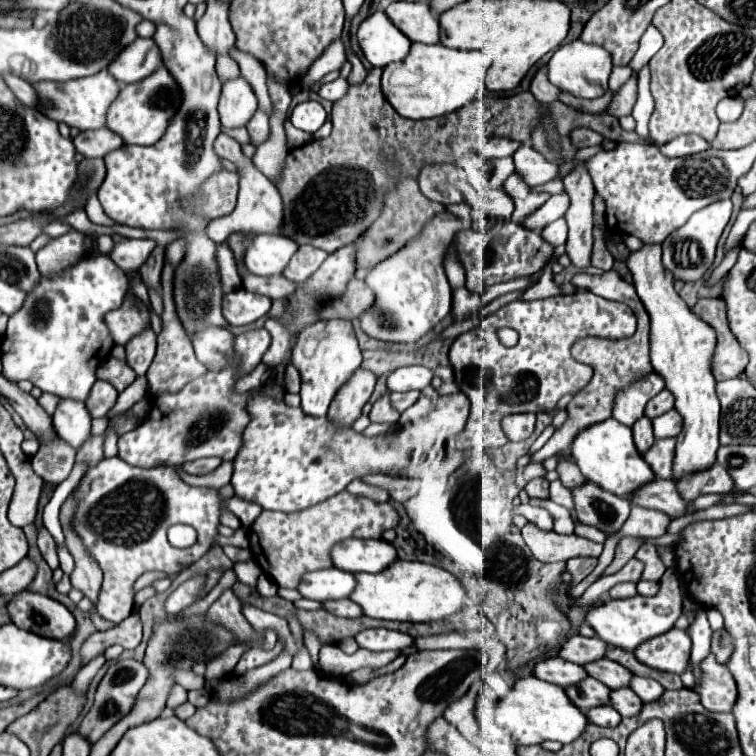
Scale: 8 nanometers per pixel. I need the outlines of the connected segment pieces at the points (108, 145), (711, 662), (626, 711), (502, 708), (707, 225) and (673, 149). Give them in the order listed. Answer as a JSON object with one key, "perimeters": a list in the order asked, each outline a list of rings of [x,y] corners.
{"perimeters":[[[[104,126],[104,128],[98,128],[98,130],[80,132],[74,138],[74,146],[86,158],[104,158],[112,150],[122,148],[124,146],[124,140],[116,132],[112,132],[112,130],[108,130]]],[[[716,656],[704,658],[700,664],[702,680],[698,694],[708,712],[731,713],[737,699],[737,686],[727,666],[716,662]]],[[[620,688],[620,690],[612,690],[610,694],[610,704],[622,714],[622,716],[636,716],[640,714],[640,698],[636,698],[636,692],[632,692],[630,688]]],[[[534,676],[514,682],[508,696],[496,706],[496,722],[506,732],[510,732],[516,744],[524,744],[524,746],[542,744],[544,740],[574,742],[584,734],[584,728],[590,724],[588,716],[580,708],[572,706],[564,688]]],[[[720,200],[716,204],[710,204],[706,208],[702,208],[700,212],[692,214],[690,220],[678,228],[672,236],[668,236],[664,240],[662,246],[662,264],[666,270],[672,272],[674,280],[682,280],[682,282],[696,282],[700,280],[708,268],[714,262],[714,254],[716,254],[716,244],[722,236],[724,226],[728,224],[732,214],[732,200]]],[[[678,136],[672,142],[660,146],[660,152],[668,158],[680,158],[680,156],[690,156],[690,154],[704,152],[708,148],[710,148],[710,144],[700,136]]]]}

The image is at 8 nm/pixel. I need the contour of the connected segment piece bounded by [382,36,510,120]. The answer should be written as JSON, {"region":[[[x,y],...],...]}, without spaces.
{"region":[[[506,36],[508,48],[498,54],[488,54],[480,50],[452,50],[442,44],[412,44],[410,54],[402,62],[388,64],[382,74],[382,90],[386,100],[404,118],[424,120],[444,116],[454,112],[484,90],[484,78],[488,66],[492,66],[496,56],[510,56],[510,40]]]}

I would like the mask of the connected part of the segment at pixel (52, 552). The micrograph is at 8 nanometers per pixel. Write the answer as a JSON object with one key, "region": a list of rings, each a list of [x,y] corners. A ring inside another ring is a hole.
{"region":[[[44,528],[38,530],[38,548],[40,548],[42,558],[48,562],[48,566],[50,566],[52,570],[56,570],[56,568],[58,568],[58,552],[56,552],[56,544],[54,544],[50,532],[44,530]]]}

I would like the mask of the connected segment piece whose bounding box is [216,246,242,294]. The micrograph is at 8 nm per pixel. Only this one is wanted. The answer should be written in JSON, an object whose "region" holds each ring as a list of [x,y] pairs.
{"region":[[[220,246],[220,250],[216,250],[216,258],[220,258],[220,266],[222,266],[222,270],[220,270],[220,280],[222,280],[222,290],[224,290],[224,294],[240,288],[240,286],[242,286],[242,280],[240,280],[238,272],[236,272],[236,262],[234,262],[234,258],[230,256],[230,248]]]}

